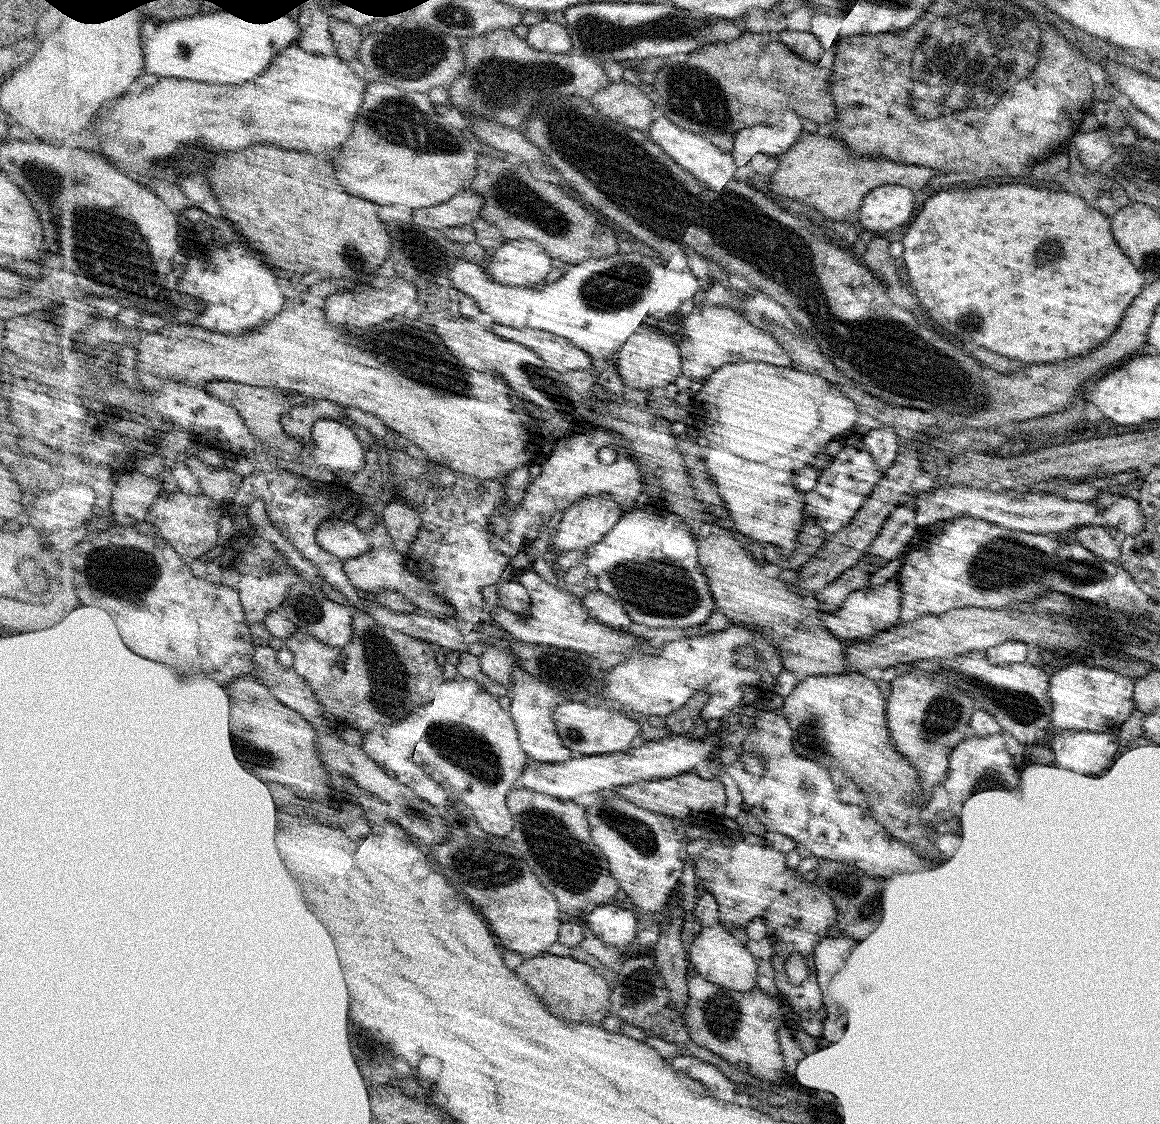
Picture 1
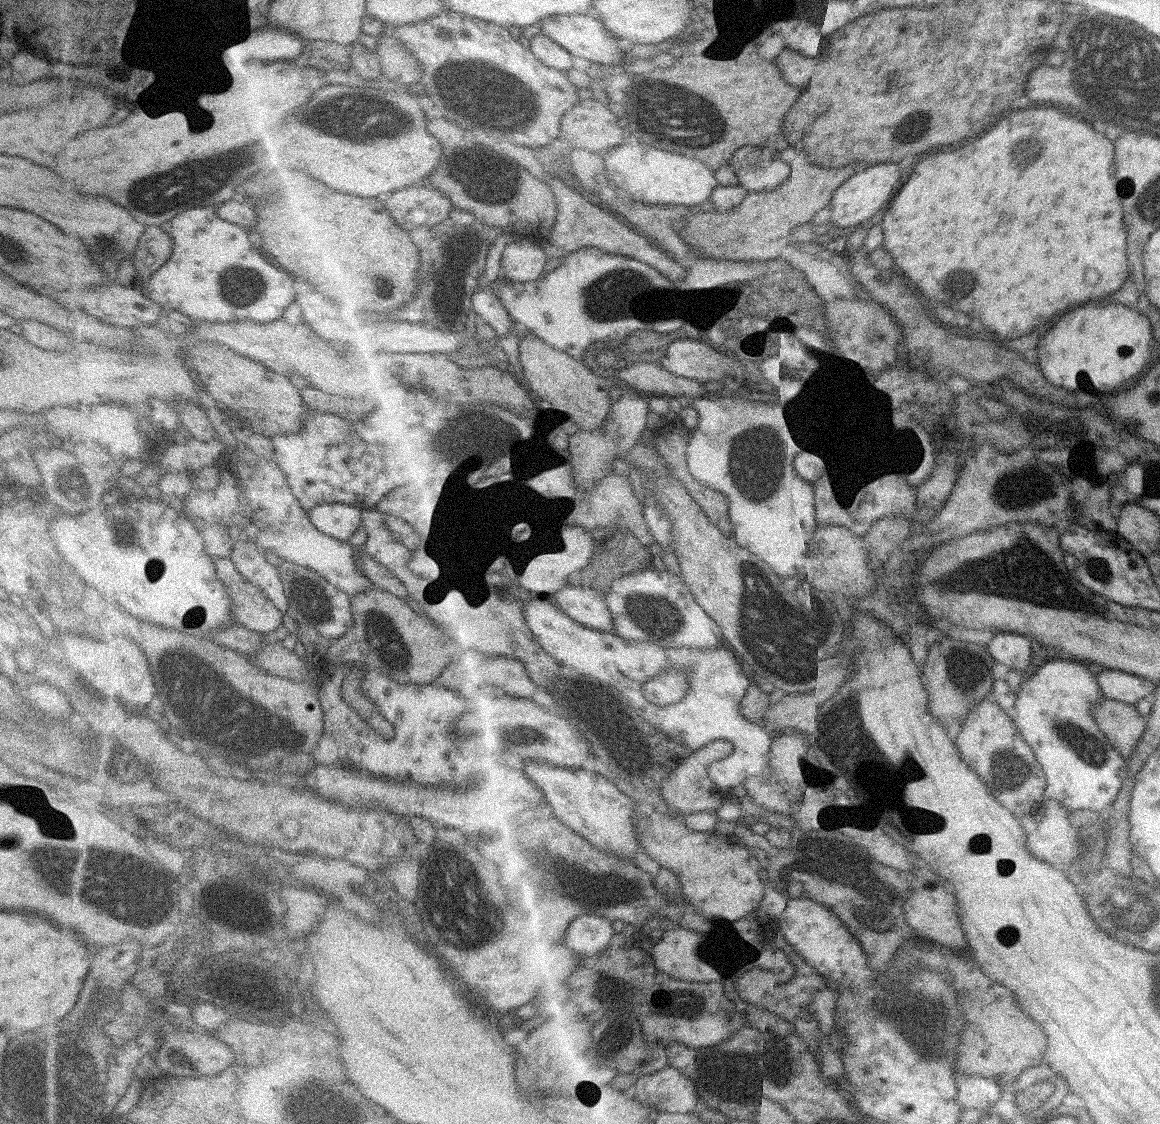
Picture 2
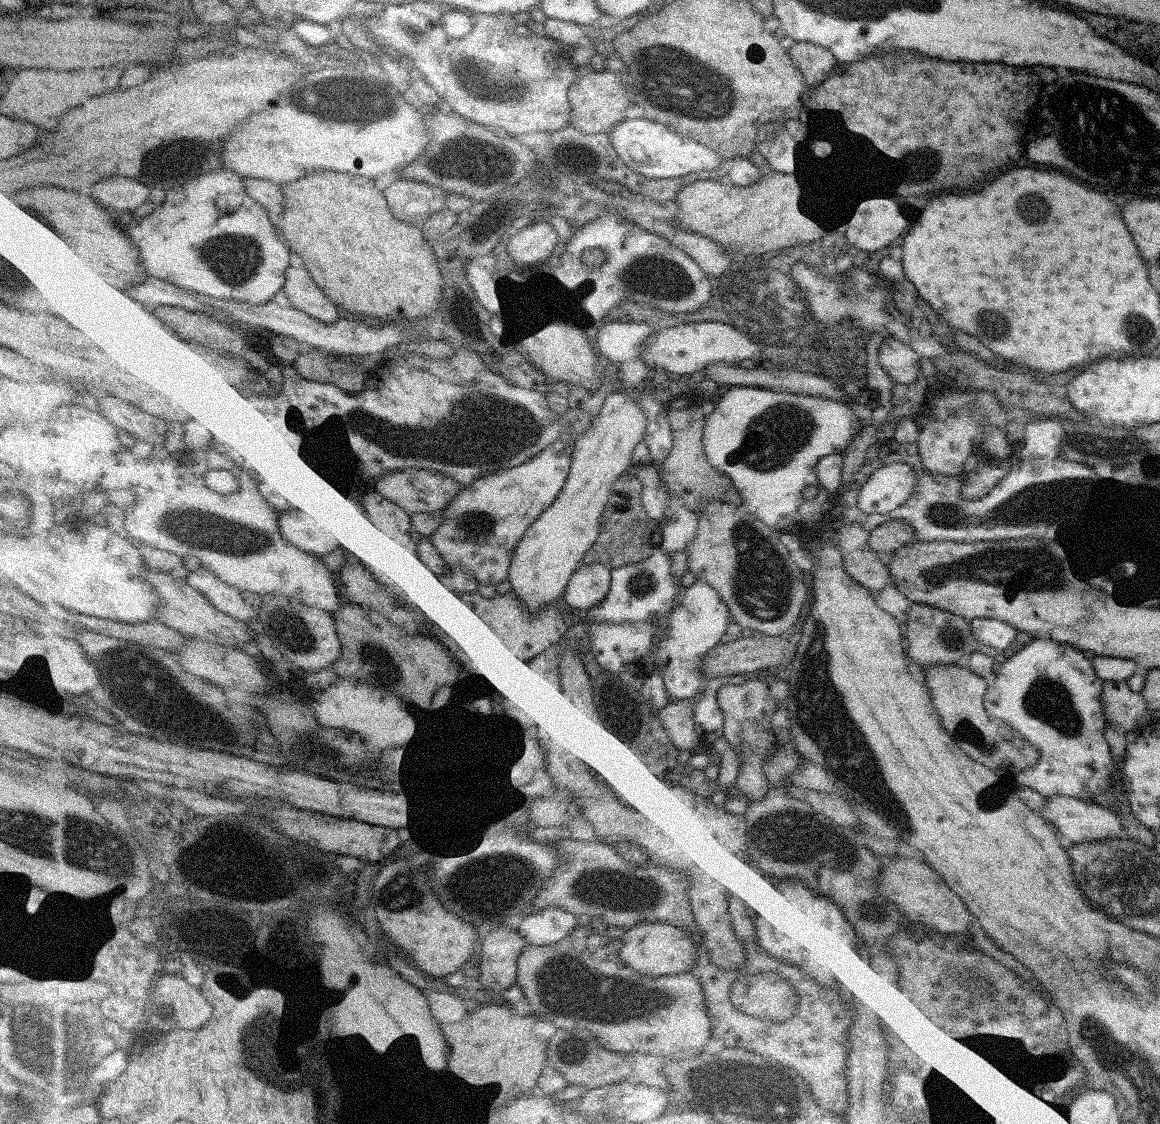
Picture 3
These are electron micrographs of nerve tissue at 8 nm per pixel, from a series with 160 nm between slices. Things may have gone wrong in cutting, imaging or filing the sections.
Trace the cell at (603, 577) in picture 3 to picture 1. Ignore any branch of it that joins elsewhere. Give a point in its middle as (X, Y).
(605, 609)

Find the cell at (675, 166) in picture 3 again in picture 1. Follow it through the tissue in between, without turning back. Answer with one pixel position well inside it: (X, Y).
(715, 165)

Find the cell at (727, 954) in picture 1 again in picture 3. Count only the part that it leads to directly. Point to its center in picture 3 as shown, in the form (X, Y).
(660, 950)

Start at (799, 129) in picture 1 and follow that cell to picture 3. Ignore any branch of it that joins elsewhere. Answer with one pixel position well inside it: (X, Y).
(774, 142)

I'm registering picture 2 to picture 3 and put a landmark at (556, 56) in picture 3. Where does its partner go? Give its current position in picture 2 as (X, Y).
(541, 74)

